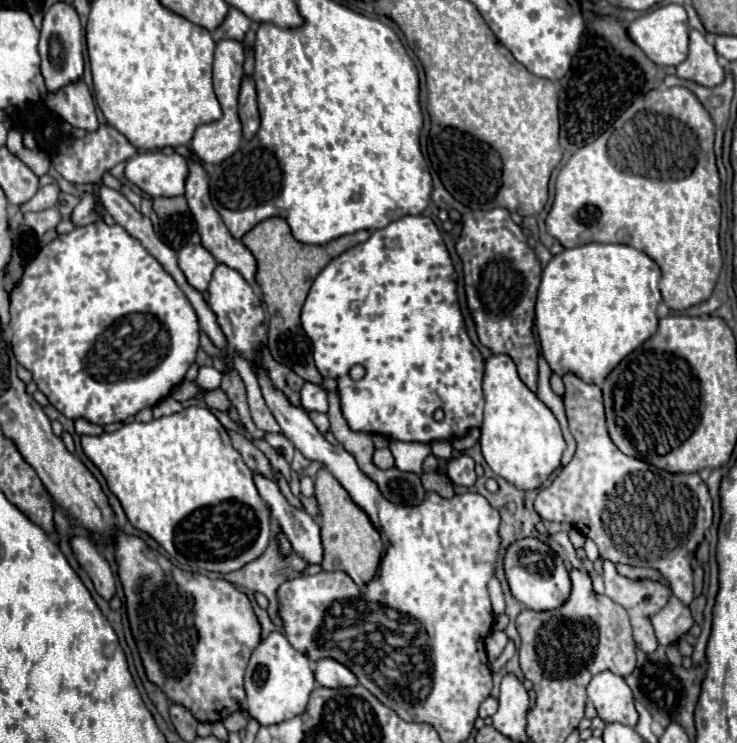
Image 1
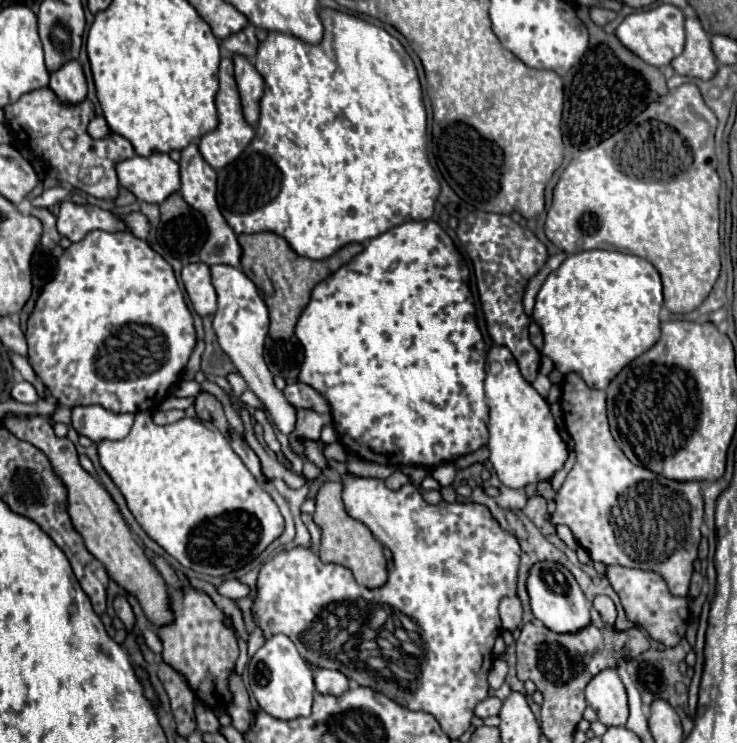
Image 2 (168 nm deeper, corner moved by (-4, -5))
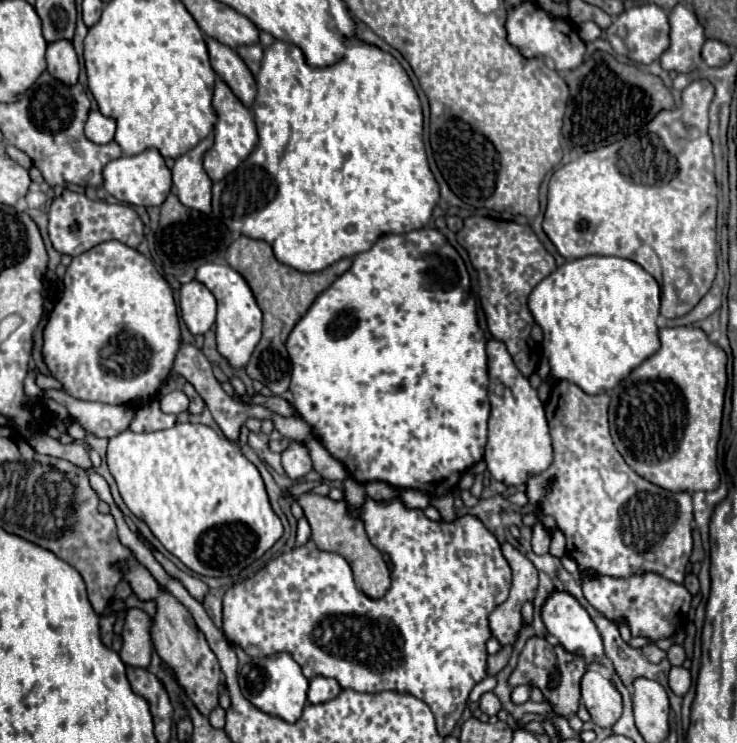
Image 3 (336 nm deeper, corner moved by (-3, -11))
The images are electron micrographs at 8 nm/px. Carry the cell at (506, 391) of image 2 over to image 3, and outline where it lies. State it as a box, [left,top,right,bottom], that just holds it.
[485,341,553,485]

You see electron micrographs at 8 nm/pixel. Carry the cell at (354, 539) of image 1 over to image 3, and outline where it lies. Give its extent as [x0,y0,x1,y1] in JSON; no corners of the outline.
[297,493,391,599]

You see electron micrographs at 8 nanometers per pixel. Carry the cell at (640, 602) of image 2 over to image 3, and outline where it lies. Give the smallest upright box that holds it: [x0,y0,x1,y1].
[583,573,691,641]

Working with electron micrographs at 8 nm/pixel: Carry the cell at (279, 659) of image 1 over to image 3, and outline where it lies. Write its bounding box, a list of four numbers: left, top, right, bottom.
[239,653,309,723]

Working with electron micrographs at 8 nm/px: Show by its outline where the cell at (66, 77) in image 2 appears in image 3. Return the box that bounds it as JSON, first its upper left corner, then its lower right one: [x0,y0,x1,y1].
[45,39,79,83]

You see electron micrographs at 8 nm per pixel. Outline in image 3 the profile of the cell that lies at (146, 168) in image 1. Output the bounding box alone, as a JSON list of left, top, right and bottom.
[103,151,171,207]

